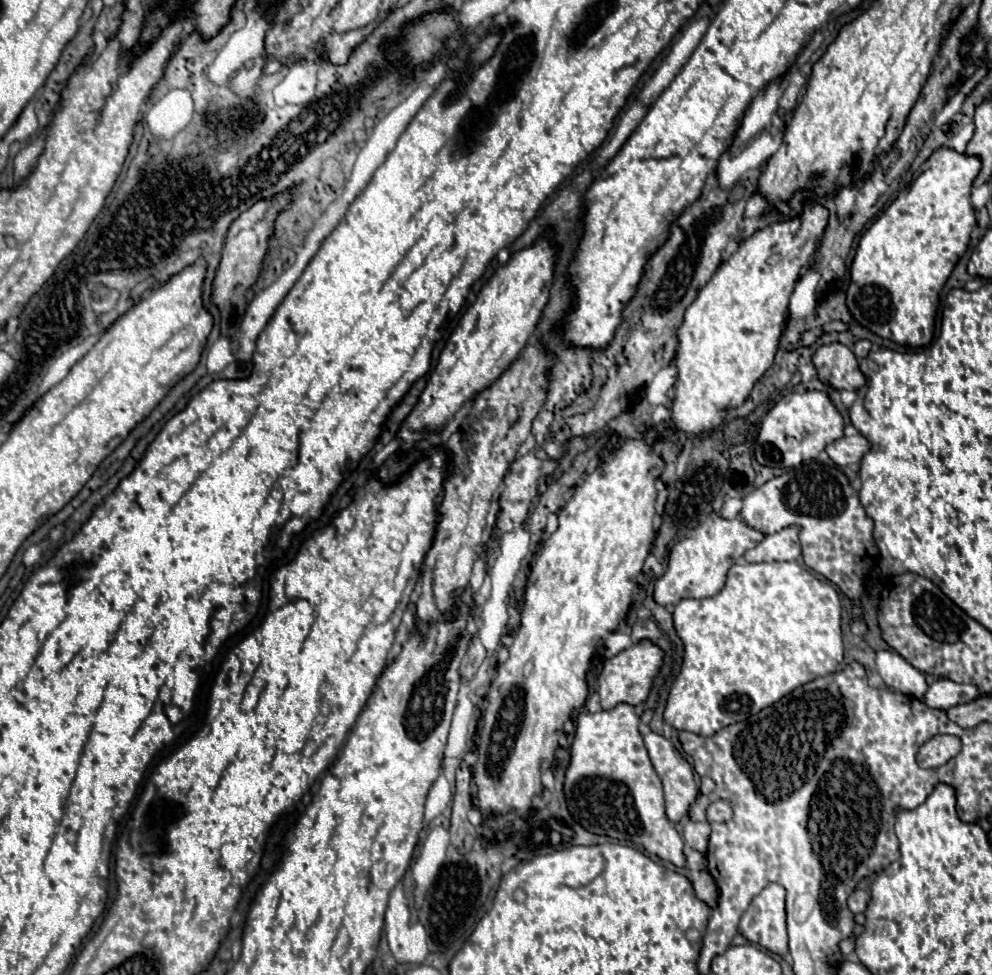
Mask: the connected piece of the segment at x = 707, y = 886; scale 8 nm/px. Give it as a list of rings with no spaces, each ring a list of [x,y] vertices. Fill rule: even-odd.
[[[704,869],[704,871],[700,871],[700,873],[694,877],[692,885],[694,885],[694,891],[696,891],[698,899],[704,899],[710,907],[714,907],[714,905],[716,905],[716,899],[718,899],[716,883],[714,883],[714,879],[710,877],[710,873],[708,873],[706,869]]]

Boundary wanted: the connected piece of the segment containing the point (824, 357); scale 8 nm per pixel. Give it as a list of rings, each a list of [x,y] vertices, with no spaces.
[[[830,343],[816,349],[812,363],[818,371],[818,377],[824,383],[830,383],[836,389],[860,389],[866,383],[858,367],[858,359],[842,343]]]

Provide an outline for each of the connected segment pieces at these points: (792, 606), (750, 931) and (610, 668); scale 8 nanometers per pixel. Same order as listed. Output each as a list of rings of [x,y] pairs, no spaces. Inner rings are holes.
[[[782,561],[782,563],[744,563],[744,565],[732,565],[728,571],[728,579],[724,589],[710,597],[710,599],[682,599],[676,609],[674,609],[674,627],[678,637],[684,641],[684,663],[682,663],[682,671],[678,675],[678,679],[674,681],[670,695],[668,695],[668,703],[666,703],[666,711],[664,711],[664,721],[668,725],[672,725],[678,731],[690,731],[696,735],[714,735],[720,729],[744,721],[750,715],[756,715],[760,709],[774,705],[780,697],[788,695],[792,689],[814,681],[816,677],[824,677],[828,673],[834,673],[840,663],[842,663],[842,630],[841,630],[841,600],[837,592],[830,582],[806,571],[804,567],[800,567],[796,561]]]
[[[770,883],[742,915],[738,931],[752,943],[768,949],[774,955],[788,953],[788,933],[786,933],[786,905],[784,887]]]
[[[642,639],[636,645],[632,645],[630,649],[624,649],[622,653],[608,659],[604,663],[602,673],[598,675],[598,693],[600,693],[602,709],[612,709],[618,703],[638,705],[638,703],[646,701],[652,681],[658,675],[662,663],[664,663],[664,651],[650,639]]]

